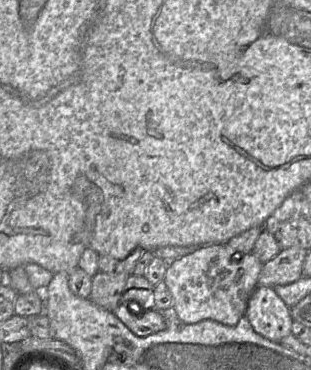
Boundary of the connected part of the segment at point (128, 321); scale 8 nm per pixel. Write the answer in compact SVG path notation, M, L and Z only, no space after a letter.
M120 303L113 313L135 335L140 337L162 331L167 326L165 314L155 309L146 310L138 316L132 313L125 304Z

